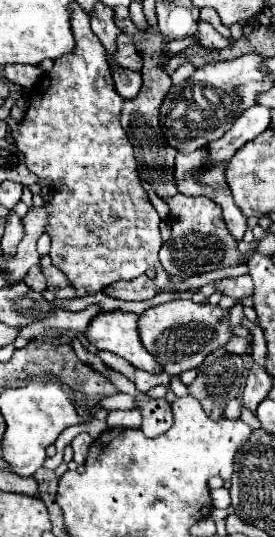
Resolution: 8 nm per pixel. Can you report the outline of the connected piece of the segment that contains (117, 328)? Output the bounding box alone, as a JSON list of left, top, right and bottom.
[84,312,162,374]

